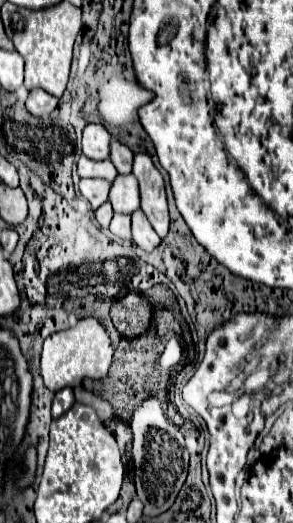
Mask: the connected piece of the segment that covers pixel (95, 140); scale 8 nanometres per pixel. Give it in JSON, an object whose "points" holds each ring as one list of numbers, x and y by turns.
{"points":[[89,123,83,129,83,155,89,159,107,159,109,157,111,135,99,123]]}

